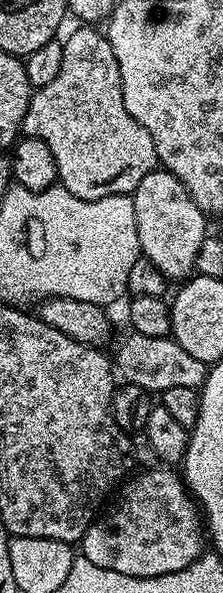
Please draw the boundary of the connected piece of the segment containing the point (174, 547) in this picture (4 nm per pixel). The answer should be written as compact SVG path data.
M157 467L137 473L136 481L128 479L119 486L115 494L116 502L114 497L84 532L82 556L90 559L90 563L98 563L98 567L106 567L106 571L118 571L122 575L135 577L157 577L190 567L190 563L197 561L206 549L206 525L199 504L188 492L188 486L179 472L168 467Z

